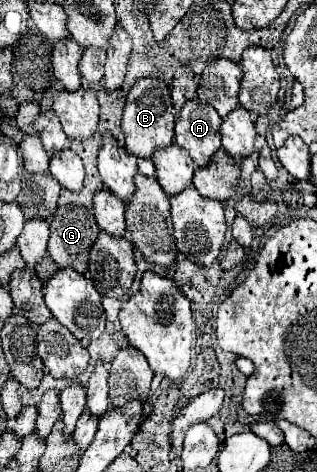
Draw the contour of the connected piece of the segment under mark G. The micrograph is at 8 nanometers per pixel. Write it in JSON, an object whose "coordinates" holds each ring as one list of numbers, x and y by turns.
{"coordinates":[[54,213,54,221,50,225,48,253,58,263,60,269,70,267,84,275,88,271,88,253,98,233,100,233,100,227,92,213]]}

